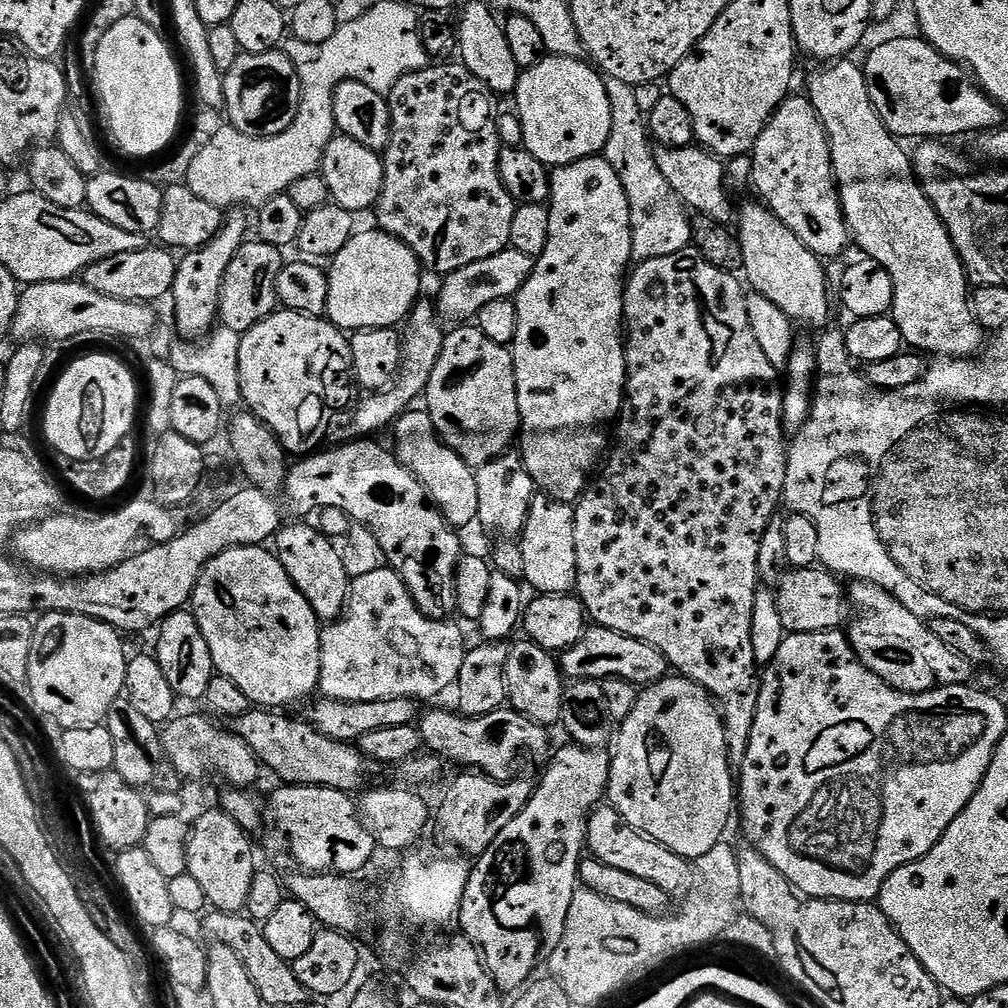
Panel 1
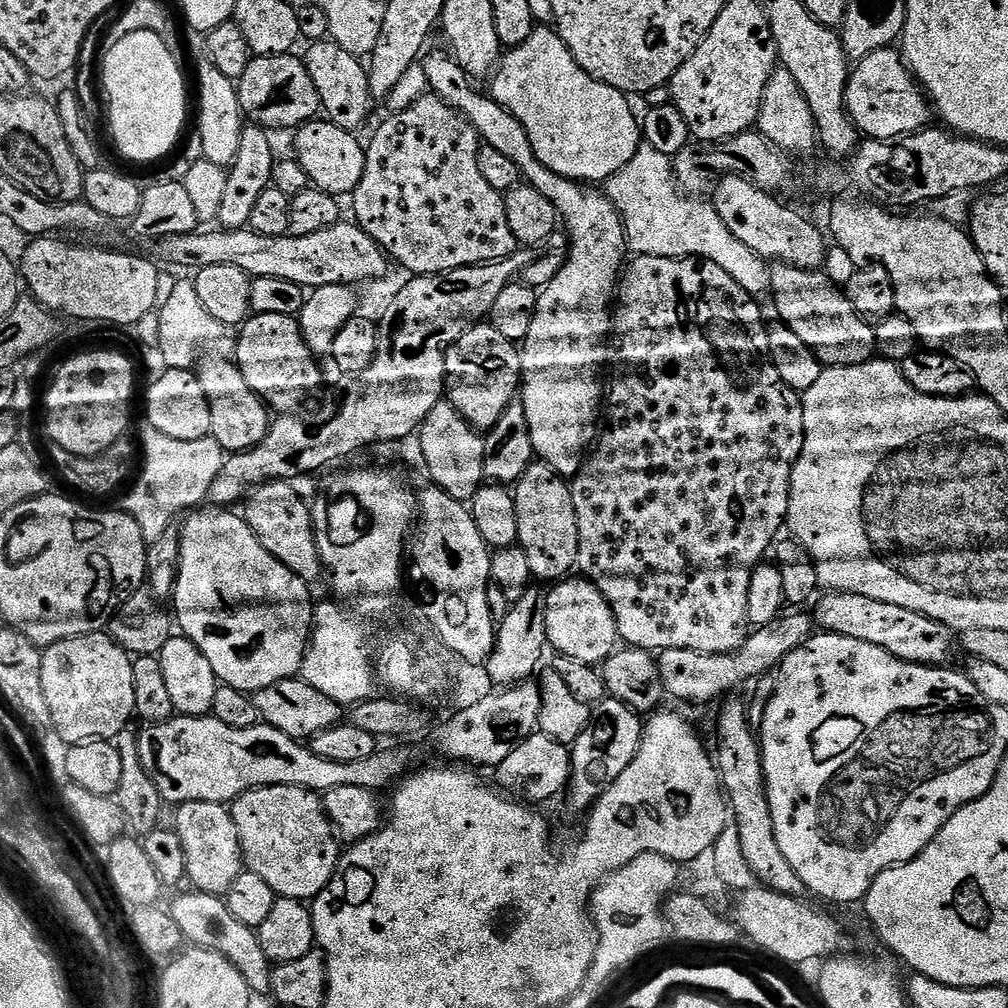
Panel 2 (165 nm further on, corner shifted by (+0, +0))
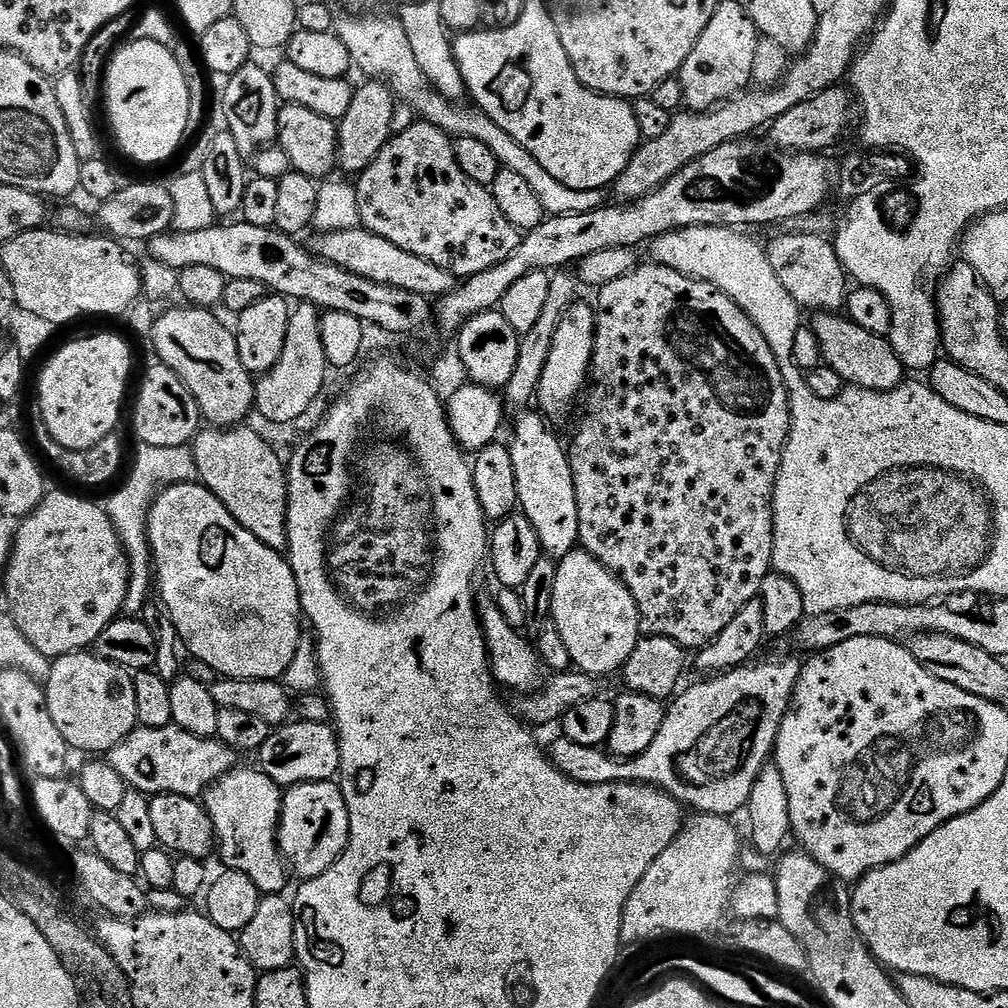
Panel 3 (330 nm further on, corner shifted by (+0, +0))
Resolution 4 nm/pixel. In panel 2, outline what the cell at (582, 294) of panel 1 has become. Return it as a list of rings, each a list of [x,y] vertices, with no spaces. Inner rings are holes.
[[[429,51],[422,63],[426,70],[426,78],[431,95],[445,100],[452,108],[468,119],[474,130],[480,135],[483,143],[494,146],[494,150],[514,162],[518,166],[523,183],[534,186],[550,202],[554,202],[557,213],[562,217],[562,224],[568,227],[568,244],[562,270],[554,274],[554,282],[550,282],[536,297],[536,313],[530,325],[530,334],[522,341],[520,370],[522,373],[522,403],[526,410],[526,422],[530,422],[530,442],[534,446],[536,456],[558,473],[571,478],[580,473],[584,465],[586,453],[593,447],[598,436],[598,421],[602,416],[602,401],[606,396],[605,381],[600,381],[600,363],[604,360],[604,343],[609,343],[610,333],[614,328],[614,297],[622,279],[628,252],[628,237],[624,235],[624,223],[620,211],[609,202],[603,191],[594,189],[584,182],[567,180],[564,176],[554,174],[534,155],[534,146],[530,146],[530,138],[514,118],[491,95],[475,92],[470,85],[470,77],[464,73],[462,66],[452,59],[447,51]]]

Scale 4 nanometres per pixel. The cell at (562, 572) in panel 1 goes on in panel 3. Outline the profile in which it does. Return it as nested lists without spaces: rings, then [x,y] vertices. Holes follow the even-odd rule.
[[[524,410],[517,416],[520,417],[512,428],[510,449],[517,479],[518,508],[530,518],[530,526],[534,526],[534,534],[538,534],[541,553],[548,558],[559,558],[577,551],[580,542],[574,474],[570,470],[565,445],[560,445],[559,438],[552,433],[548,425],[551,423],[536,410]]]

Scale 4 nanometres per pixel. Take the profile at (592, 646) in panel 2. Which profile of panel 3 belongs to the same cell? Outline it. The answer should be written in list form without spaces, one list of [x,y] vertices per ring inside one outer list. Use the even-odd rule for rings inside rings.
[[[583,550],[559,557],[550,620],[555,624],[558,634],[562,634],[562,642],[566,645],[566,650],[570,650],[573,665],[587,676],[603,678],[611,672],[619,673],[630,658],[630,654],[634,654],[634,646],[638,646],[642,639],[640,615],[634,602],[634,594],[630,594],[630,590],[626,590],[626,586],[619,578],[613,576],[610,570],[606,570],[602,562],[598,562],[598,558]]]

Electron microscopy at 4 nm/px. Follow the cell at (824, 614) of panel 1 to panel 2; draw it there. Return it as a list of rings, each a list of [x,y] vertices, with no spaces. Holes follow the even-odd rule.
[[[829,591],[824,595],[828,596],[821,595],[815,601],[817,604],[816,612],[814,611],[814,624],[817,629],[842,634],[846,638],[858,638],[858,642],[874,642],[874,646],[882,646],[882,650],[911,664],[944,666],[949,663],[948,659],[952,656],[952,644],[954,648],[954,633],[942,622],[934,622],[934,618],[926,618],[926,614],[918,614],[914,610],[902,610],[902,606],[890,606],[890,602],[878,602],[862,594]]]

